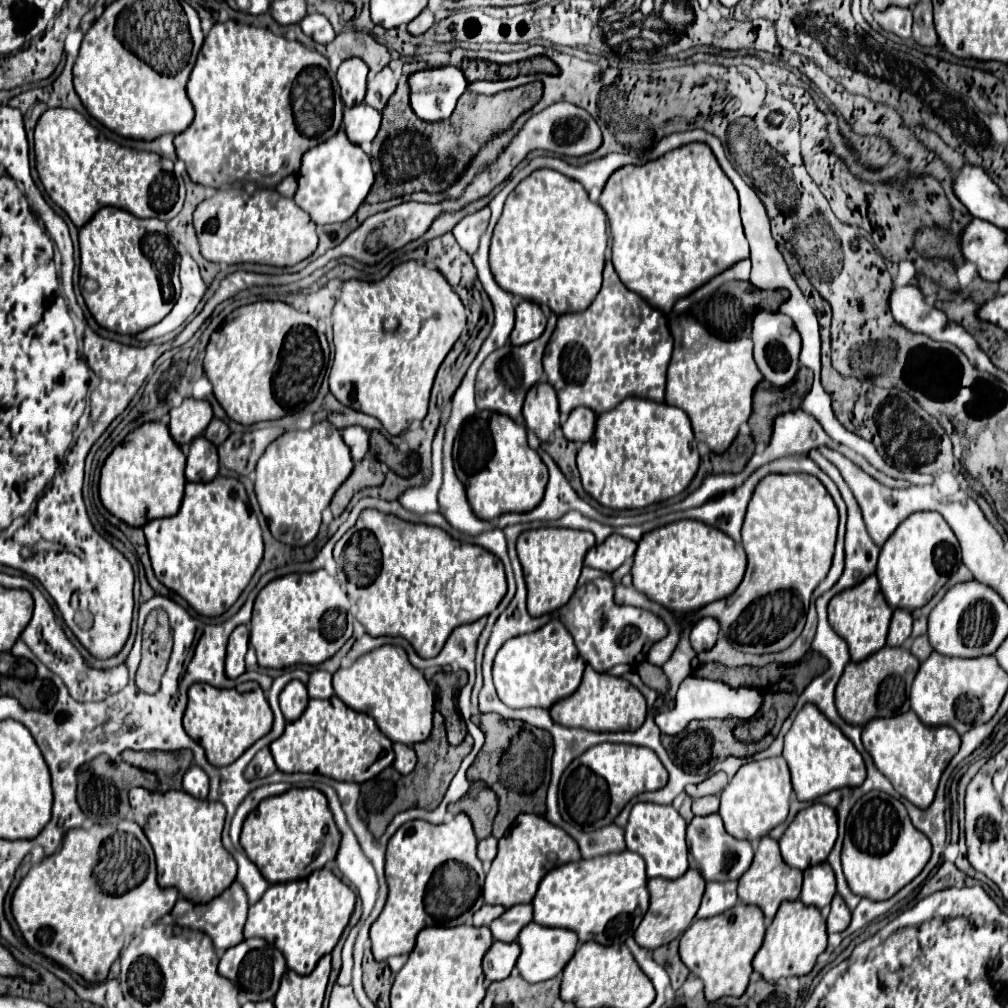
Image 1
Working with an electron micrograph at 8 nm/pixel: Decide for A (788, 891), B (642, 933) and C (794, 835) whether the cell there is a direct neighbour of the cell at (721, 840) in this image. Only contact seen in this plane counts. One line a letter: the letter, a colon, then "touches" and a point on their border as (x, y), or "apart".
A: touches (750, 865)
B: touches (699, 872)
C: apart

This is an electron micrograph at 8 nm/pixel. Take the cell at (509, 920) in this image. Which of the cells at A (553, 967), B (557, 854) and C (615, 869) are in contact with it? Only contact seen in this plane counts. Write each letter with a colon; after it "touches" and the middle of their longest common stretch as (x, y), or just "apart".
A: touches (521, 929)
B: touches (518, 904)
C: touches (532, 911)

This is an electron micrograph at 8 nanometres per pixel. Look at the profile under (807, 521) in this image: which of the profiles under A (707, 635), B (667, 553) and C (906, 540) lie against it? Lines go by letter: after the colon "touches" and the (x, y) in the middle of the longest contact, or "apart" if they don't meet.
A: touches (712, 617)
B: touches (739, 582)
C: apart

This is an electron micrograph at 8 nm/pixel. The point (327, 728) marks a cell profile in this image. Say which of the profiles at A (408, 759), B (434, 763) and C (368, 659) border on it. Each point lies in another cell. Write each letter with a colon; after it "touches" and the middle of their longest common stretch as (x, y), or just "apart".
A: touches (394, 753)
B: touches (377, 774)
C: touches (365, 713)

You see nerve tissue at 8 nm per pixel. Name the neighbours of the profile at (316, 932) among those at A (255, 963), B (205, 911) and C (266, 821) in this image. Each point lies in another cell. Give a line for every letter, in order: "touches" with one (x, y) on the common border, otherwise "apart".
A: touches (273, 945)
B: touches (245, 922)
C: touches (302, 877)

